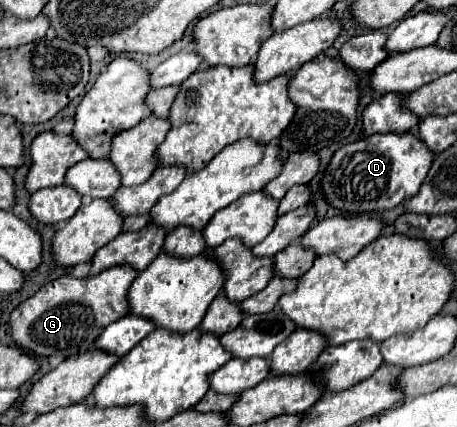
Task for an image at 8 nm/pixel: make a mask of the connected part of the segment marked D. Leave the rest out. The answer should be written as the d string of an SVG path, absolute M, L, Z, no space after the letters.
M375 133L341 147L321 181L327 201L345 215L369 215L413 197L433 161L433 153L413 133Z

